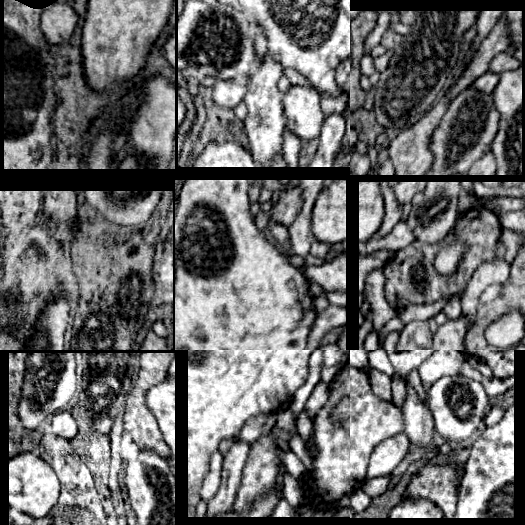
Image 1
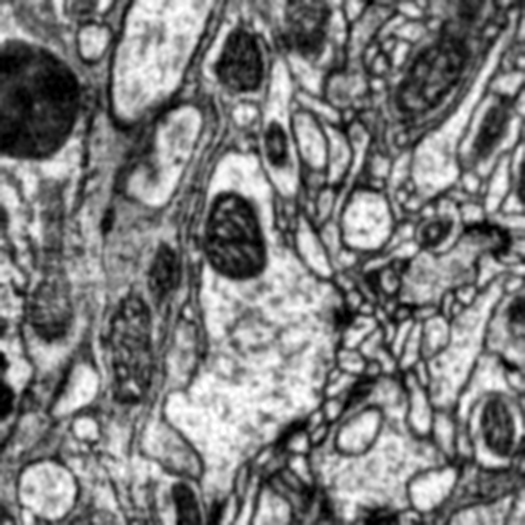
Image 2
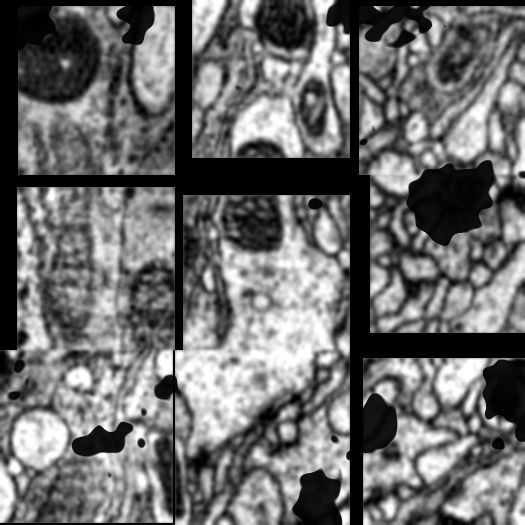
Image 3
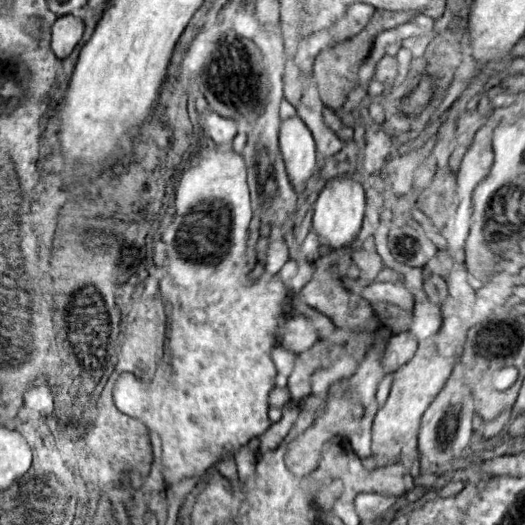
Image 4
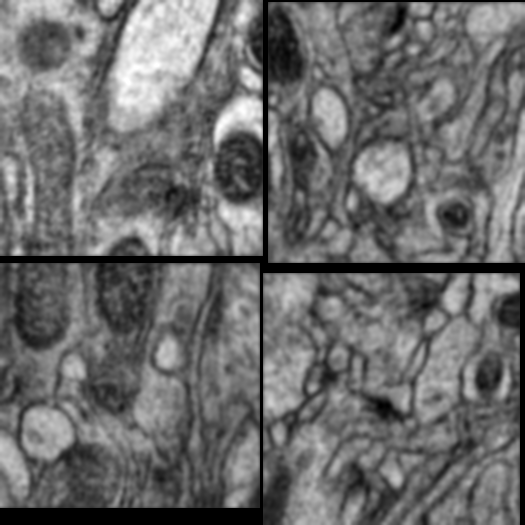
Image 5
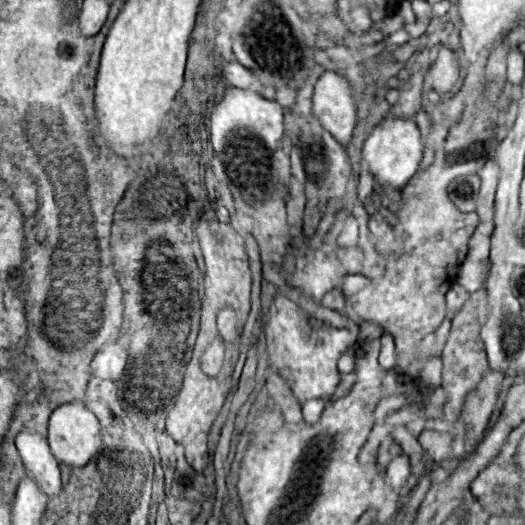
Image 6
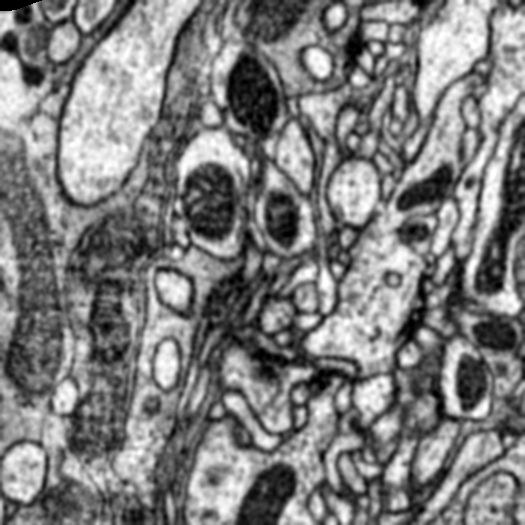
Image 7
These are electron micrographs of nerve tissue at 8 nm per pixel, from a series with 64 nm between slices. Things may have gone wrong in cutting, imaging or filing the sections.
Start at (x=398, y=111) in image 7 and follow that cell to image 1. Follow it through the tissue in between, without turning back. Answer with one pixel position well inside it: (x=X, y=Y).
(x=359, y=165)

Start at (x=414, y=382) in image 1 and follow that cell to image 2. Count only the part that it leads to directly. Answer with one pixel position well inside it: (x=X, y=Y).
(x=463, y=446)

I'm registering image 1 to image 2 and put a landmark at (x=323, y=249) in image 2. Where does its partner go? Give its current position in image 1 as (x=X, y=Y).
(x=292, y=236)

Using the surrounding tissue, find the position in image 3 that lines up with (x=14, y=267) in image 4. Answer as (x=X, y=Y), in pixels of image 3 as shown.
(x=82, y=247)

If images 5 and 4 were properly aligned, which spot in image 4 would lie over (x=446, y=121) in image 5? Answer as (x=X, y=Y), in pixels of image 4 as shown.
(x=396, y=156)

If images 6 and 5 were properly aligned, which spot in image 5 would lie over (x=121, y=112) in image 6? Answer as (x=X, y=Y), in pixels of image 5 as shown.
(x=126, y=101)

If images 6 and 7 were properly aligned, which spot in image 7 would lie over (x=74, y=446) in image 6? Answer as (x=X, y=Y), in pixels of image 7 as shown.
(x=23, y=486)

